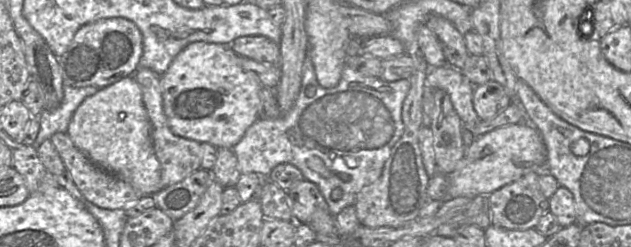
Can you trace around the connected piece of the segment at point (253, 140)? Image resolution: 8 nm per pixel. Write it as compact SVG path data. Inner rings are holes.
M351 38L351 40L349 41L349 44L346 50L345 65L343 67L341 79L339 83L335 87L332 87L332 88L324 88L321 85L319 85L317 78L316 78L315 71L314 71L313 63L310 57L307 56L304 66L303 66L300 90L292 108L287 113L282 114L281 116L276 117L276 118L259 117L252 124L252 126L249 127L249 129L246 131L245 135L240 140L240 142L237 143L233 148L231 148L233 149L233 152L235 153L237 157L238 169L242 174L254 172L260 175L269 175L269 173L279 164L285 164L285 163L292 164L301 170L304 180L307 180L309 182L316 184L316 186L318 187L319 191L321 192L322 196L324 197L324 199L326 200L328 204L327 211L333 216L338 214L345 207L354 206L357 193L364 186L375 182L380 177L382 168L384 166L385 161L390 155L391 149L398 142L398 140L401 138L401 136L404 133L404 124L402 121L402 106L410 90L411 84L410 84L409 78L389 82L389 81L384 81L380 77L371 77L371 76L363 75L358 70L356 70L354 57L360 54L361 39L363 38ZM312 157L320 158L323 161L324 166L328 171L330 170L327 168L327 165L331 165L331 172L334 174L331 177L325 178L319 173L312 171L307 166L308 159Z

